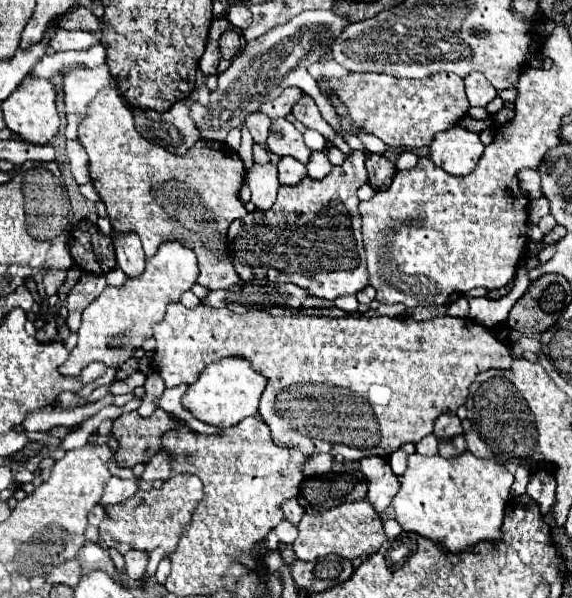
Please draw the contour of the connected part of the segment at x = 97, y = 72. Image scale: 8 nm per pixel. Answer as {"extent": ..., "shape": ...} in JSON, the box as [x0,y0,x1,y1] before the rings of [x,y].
{"extent":[62,65,118,139],"shape":[[[100,65],[94,69],[76,67],[62,79],[67,139],[78,138],[78,125],[82,123],[82,117],[86,117],[86,105],[90,105],[96,93],[106,85],[114,85],[114,89],[118,89],[118,79],[110,75],[106,65]]]}

